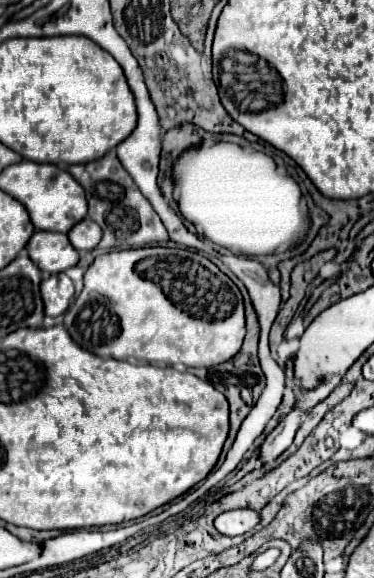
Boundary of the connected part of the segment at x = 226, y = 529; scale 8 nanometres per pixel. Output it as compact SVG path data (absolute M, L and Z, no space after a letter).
M231 509L215 517L215 529L223 535L243 535L259 523L259 513L251 509Z

